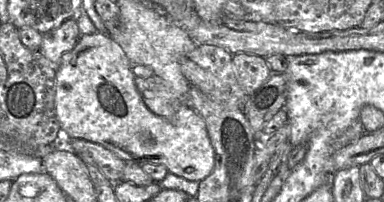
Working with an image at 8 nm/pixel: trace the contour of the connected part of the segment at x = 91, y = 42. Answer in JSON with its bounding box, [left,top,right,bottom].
[54,31,215,182]

